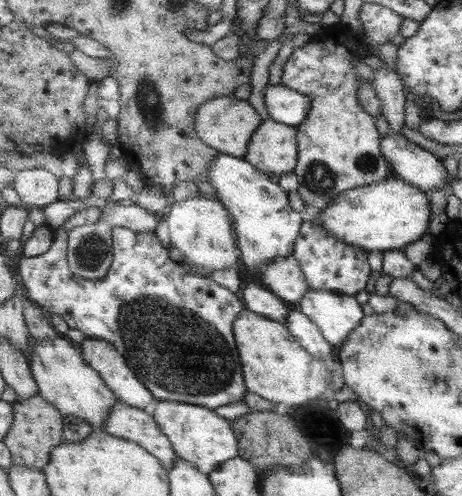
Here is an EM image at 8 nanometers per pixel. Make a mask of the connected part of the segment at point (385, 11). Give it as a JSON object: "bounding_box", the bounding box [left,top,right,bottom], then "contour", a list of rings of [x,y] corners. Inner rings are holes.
{"bounding_box":[281,2,405,210],"contour":[[[366,2],[361,6],[361,22],[365,32],[363,35],[347,31],[340,23],[322,28],[320,32],[311,37],[307,44],[295,48],[284,64],[281,85],[303,93],[312,101],[307,120],[297,127],[299,157],[298,166],[294,172],[300,182],[297,191],[309,206],[325,210],[341,192],[377,184],[391,176],[388,161],[381,149],[381,134],[375,126],[376,119],[372,113],[365,112],[358,98],[360,83],[363,80],[353,69],[351,63],[361,59],[361,55],[367,54],[369,45],[381,45],[389,42],[389,37],[401,35],[400,29],[403,27],[404,20],[405,18],[394,12],[393,9],[379,3]]]}

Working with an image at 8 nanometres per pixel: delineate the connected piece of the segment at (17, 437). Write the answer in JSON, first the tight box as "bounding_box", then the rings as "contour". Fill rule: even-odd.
{"bounding_box":[2,394,65,470],"contour":[[[40,394],[27,398],[27,400],[15,399],[13,409],[15,409],[15,422],[2,441],[10,448],[14,464],[42,470],[51,462],[53,448],[61,446],[65,441],[64,414]]]}

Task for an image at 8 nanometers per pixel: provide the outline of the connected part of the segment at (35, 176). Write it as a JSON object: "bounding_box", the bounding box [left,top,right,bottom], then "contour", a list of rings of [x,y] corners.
{"bounding_box":[15,168,61,209],"contour":[[[33,168],[15,172],[15,190],[29,209],[43,209],[61,200],[59,178],[45,168]]]}

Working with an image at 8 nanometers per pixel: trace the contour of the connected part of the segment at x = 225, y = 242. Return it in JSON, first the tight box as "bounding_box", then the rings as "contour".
{"bounding_box":[167,196,241,272],"contour":[[[195,196],[191,200],[173,201],[167,210],[172,244],[184,255],[184,263],[198,272],[227,270],[239,262],[241,252],[233,238],[234,223],[231,213],[220,200]]]}

